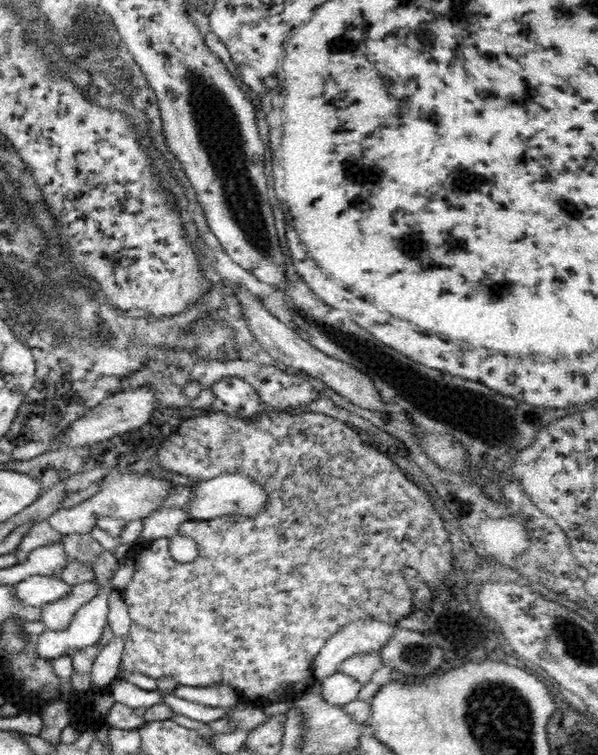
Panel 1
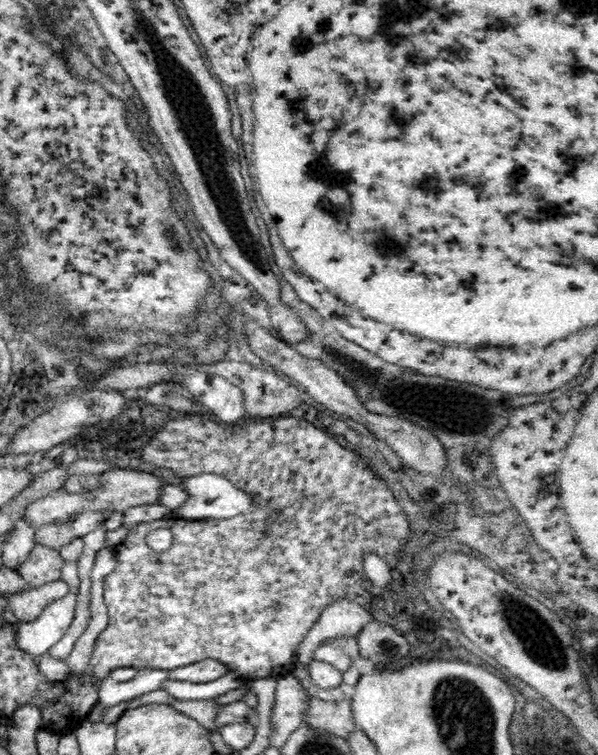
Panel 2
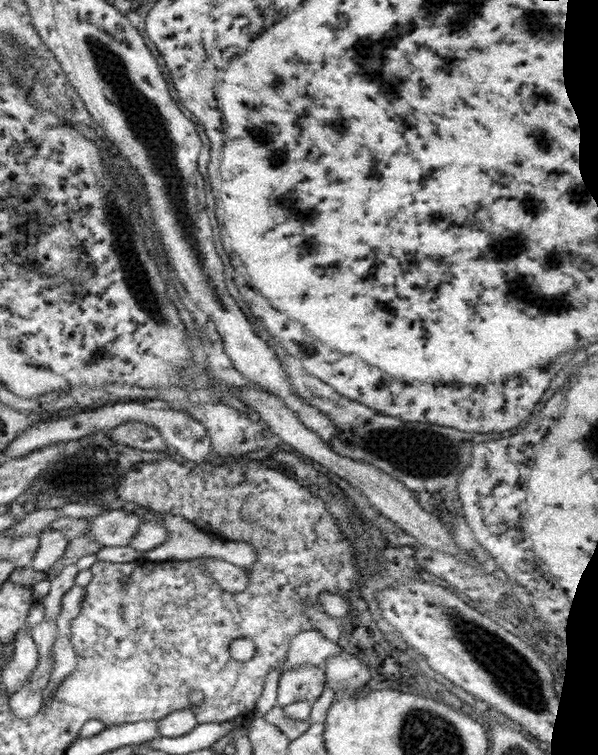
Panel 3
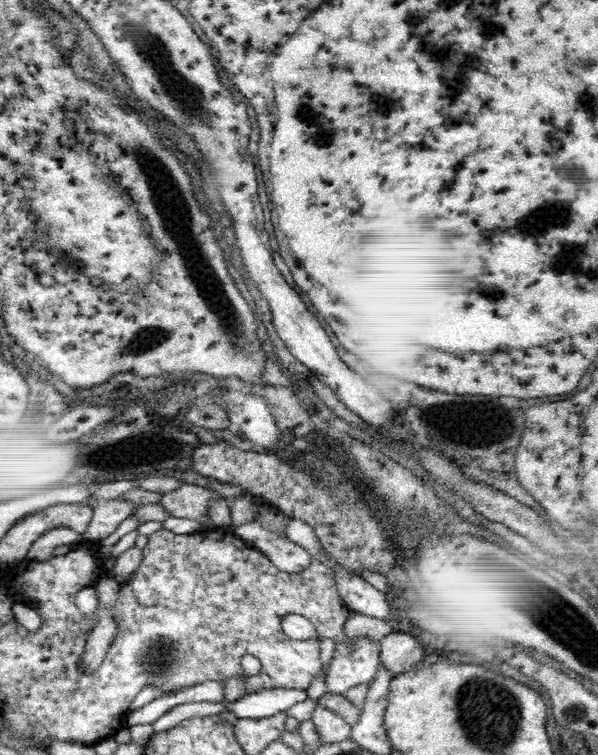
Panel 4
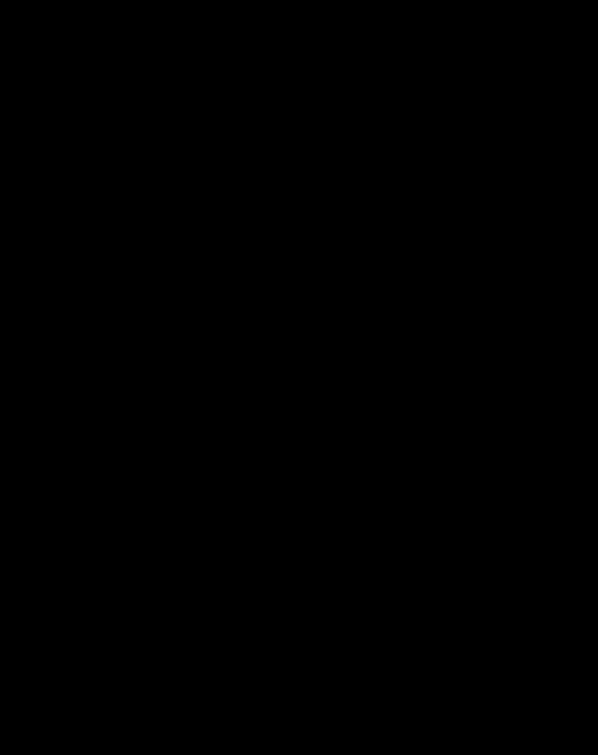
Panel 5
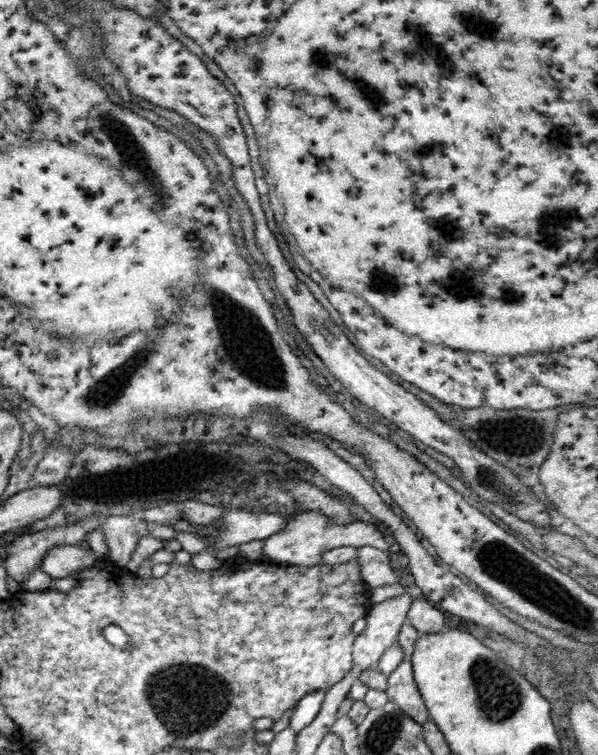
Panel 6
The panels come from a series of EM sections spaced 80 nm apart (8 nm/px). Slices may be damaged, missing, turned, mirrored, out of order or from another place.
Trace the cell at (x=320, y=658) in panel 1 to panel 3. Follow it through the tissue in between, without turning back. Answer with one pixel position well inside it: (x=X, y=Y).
(x=309, y=648)

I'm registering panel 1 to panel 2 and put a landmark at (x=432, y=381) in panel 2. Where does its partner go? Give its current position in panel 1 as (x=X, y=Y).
(x=465, y=386)

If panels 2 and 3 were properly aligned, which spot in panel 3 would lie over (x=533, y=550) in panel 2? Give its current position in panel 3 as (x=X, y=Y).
(x=500, y=586)

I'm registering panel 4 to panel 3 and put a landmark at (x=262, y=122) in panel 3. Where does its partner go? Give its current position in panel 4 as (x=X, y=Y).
(x=311, y=105)

